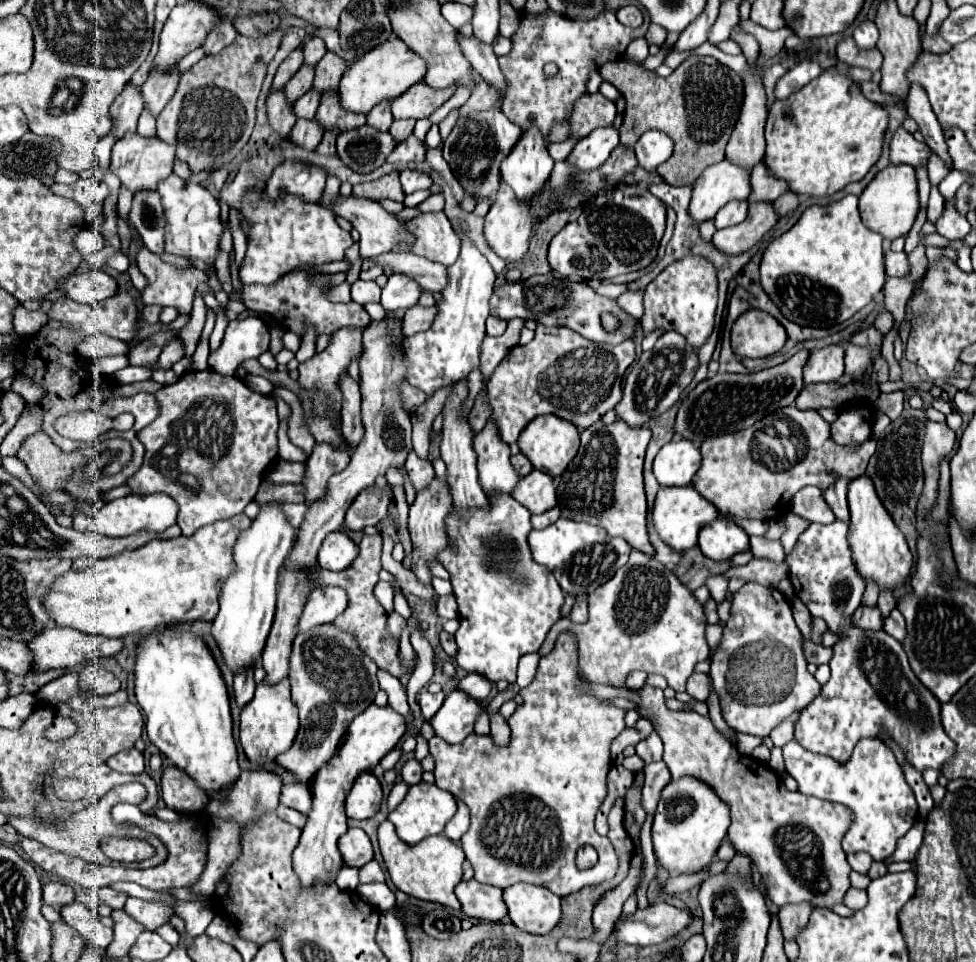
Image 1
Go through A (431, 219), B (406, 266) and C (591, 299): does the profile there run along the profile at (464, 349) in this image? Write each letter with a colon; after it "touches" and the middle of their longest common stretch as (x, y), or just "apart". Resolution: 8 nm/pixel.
A: touches (460, 246)
B: touches (448, 280)
C: touches (489, 299)

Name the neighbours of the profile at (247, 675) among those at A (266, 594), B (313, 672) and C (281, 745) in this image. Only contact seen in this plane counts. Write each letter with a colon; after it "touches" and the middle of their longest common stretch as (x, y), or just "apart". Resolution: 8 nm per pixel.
A: touches (245, 667)
B: apart
C: touches (251, 697)

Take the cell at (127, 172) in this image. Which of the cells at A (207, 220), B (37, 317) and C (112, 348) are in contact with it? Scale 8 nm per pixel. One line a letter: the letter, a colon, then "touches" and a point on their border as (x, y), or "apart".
A: touches (161, 179)
B: apart
C: apart

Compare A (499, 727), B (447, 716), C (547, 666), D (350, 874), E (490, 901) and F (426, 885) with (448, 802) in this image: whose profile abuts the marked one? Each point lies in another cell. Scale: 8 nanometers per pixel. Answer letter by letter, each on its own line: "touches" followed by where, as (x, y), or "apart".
A: apart
B: apart
C: touches (446, 790)
D: apart
E: apart
F: touches (406, 842)

